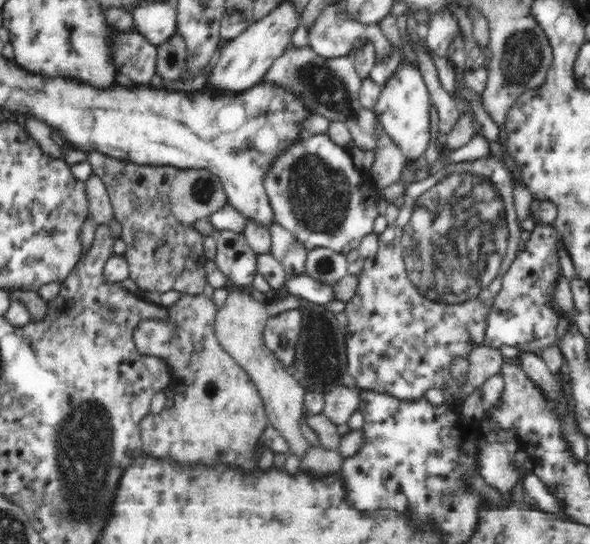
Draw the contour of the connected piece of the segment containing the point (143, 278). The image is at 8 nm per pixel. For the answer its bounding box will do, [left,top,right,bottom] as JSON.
[87,152,207,295]

